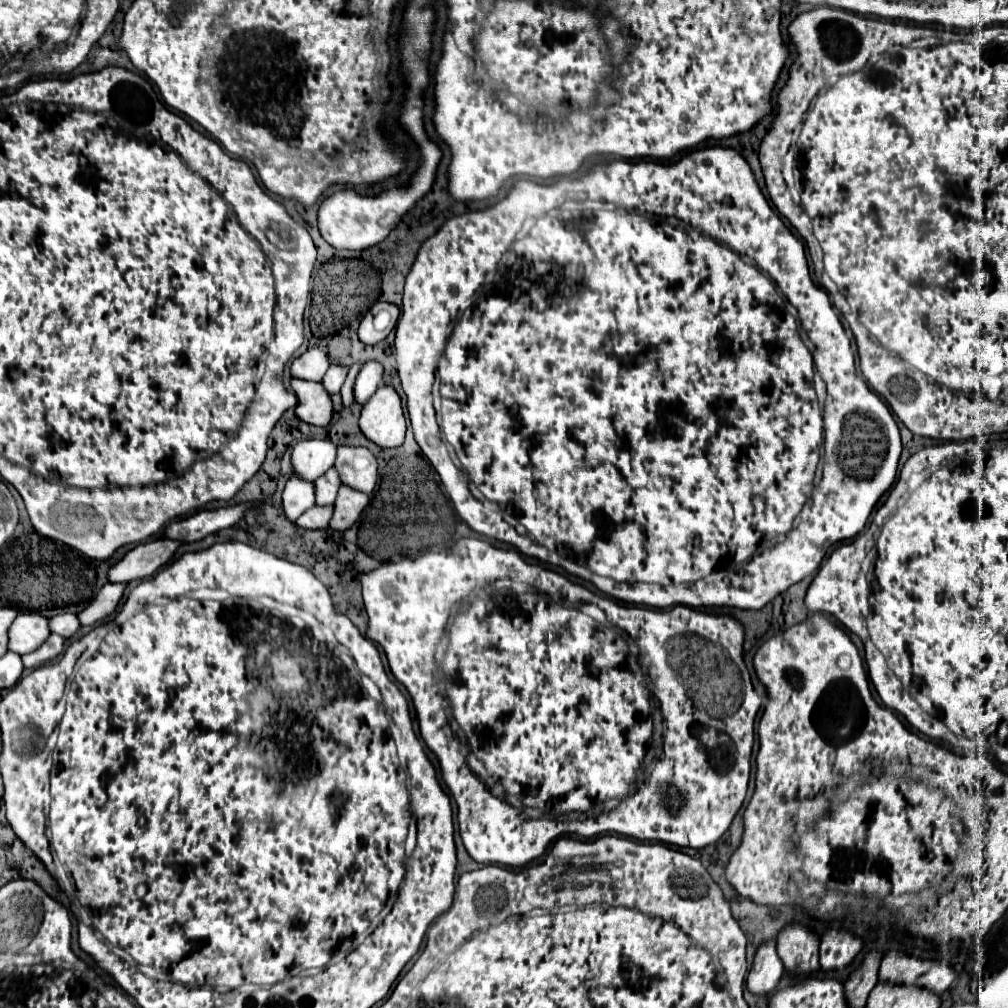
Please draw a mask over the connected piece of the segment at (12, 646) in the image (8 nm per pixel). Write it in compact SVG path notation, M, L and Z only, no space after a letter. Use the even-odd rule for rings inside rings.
M35 612L19 614L9 632L9 650L21 656L37 650L51 636L49 620Z

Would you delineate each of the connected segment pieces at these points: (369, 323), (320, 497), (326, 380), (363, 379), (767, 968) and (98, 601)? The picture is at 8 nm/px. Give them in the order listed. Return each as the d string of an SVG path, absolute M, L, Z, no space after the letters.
M377 302L377 304L365 314L365 318L361 320L361 326L359 326L359 340L361 340L363 344L377 344L377 342L381 342L381 340L389 334L389 330L377 332L377 330L373 328L373 316L375 316L379 310L385 310L385 308L389 308L389 312L393 314L393 324L397 322L399 308L397 308L395 304L389 304L389 302Z
M329 468L327 474L319 476L315 480L315 498L317 498L317 504L333 504L335 502L335 496L339 492L339 486L341 486L341 480L339 480L339 474L335 468Z
M331 364L327 374L323 376L321 384L325 386L325 390L333 396L333 394L339 394L343 382L345 382L345 376L349 372L349 366L339 366L339 364Z
M377 360L365 362L361 372L359 372L359 376L357 376L357 380L355 380L355 388L353 388L355 402L365 404L373 396L373 392L381 384L381 380L383 380L383 366L381 366L381 362L377 362Z
M773 938L765 940L763 944L757 946L753 968L749 970L747 976L747 988L753 994L769 994L775 990L781 974L783 974L783 962L777 956L775 940Z
M113 582L105 584L105 586L101 588L101 592L97 594L97 598L85 608L85 612L79 614L81 624L83 624L83 626L91 626L91 624L95 624L97 620L109 616L109 614L117 608L117 604L119 604L119 600L121 600L121 596L123 596L123 592L125 592L125 586L127 586L127 584L123 584L123 582L121 582L121 584L113 584Z

